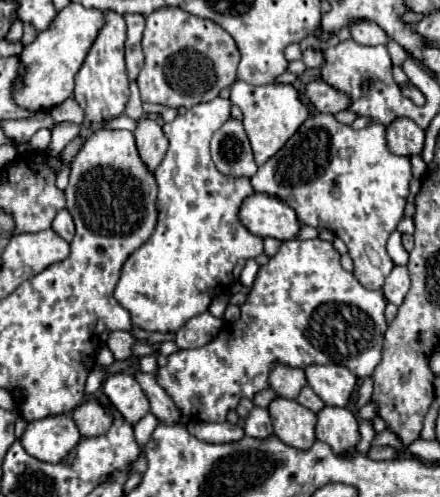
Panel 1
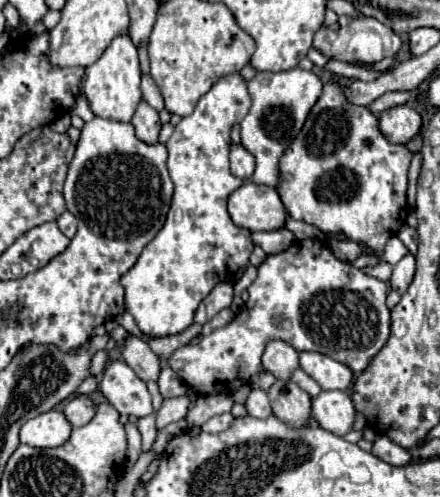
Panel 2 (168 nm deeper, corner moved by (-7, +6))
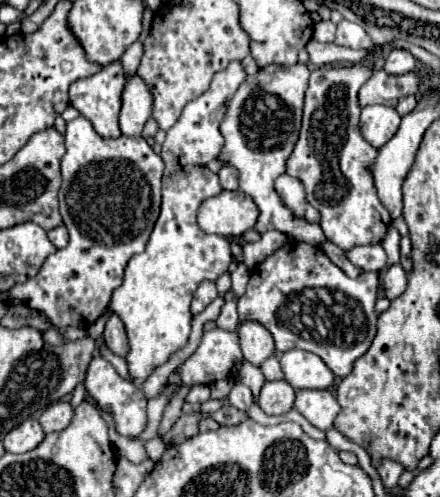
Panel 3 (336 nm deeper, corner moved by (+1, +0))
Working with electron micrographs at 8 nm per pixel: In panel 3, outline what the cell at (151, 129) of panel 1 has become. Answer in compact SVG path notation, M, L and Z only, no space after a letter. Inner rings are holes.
M126 74L126 84L122 90L122 110L120 110L120 130L128 138L142 134L146 120L152 114L152 94L144 80L134 74Z

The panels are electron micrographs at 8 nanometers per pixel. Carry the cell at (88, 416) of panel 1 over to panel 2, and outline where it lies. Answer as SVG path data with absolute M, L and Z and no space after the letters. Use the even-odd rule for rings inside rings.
M80 394L64 406L64 414L72 426L84 426L96 416L96 404L92 402L92 398Z

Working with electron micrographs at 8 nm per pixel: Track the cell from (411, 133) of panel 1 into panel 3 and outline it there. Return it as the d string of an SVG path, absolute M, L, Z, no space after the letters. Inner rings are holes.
M364 106L360 116L362 136L374 146L384 146L400 126L400 116L390 106Z

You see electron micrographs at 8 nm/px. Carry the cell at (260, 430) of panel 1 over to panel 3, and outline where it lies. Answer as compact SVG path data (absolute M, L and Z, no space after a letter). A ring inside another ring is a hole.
M234 382L232 390L228 394L228 402L246 412L254 404L254 398L252 398L252 392L248 386L244 386L242 382Z

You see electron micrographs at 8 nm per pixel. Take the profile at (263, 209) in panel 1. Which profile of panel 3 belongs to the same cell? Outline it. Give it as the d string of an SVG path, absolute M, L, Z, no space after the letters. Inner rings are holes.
M220 192L198 208L198 226L208 234L240 236L256 224L256 204L242 192Z

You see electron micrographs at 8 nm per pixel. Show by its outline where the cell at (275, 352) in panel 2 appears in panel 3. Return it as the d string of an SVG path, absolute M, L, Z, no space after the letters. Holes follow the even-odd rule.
M244 320L238 326L238 338L244 360L252 362L254 366L260 366L260 360L266 360L274 352L272 334L256 320Z

